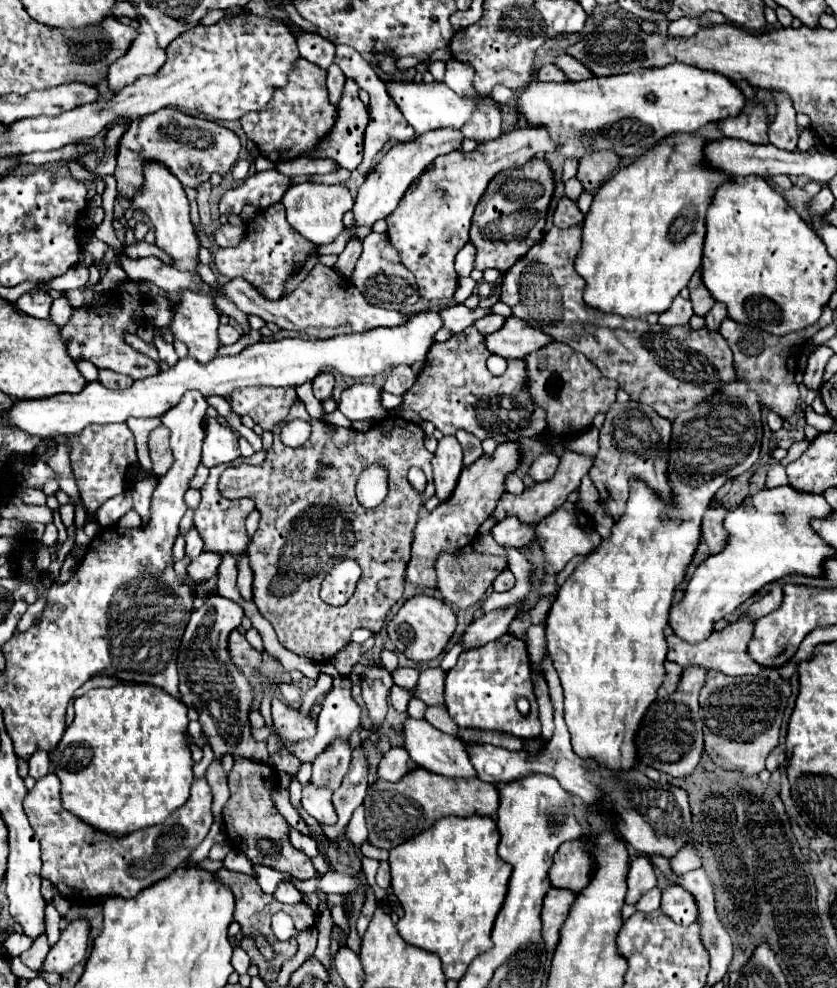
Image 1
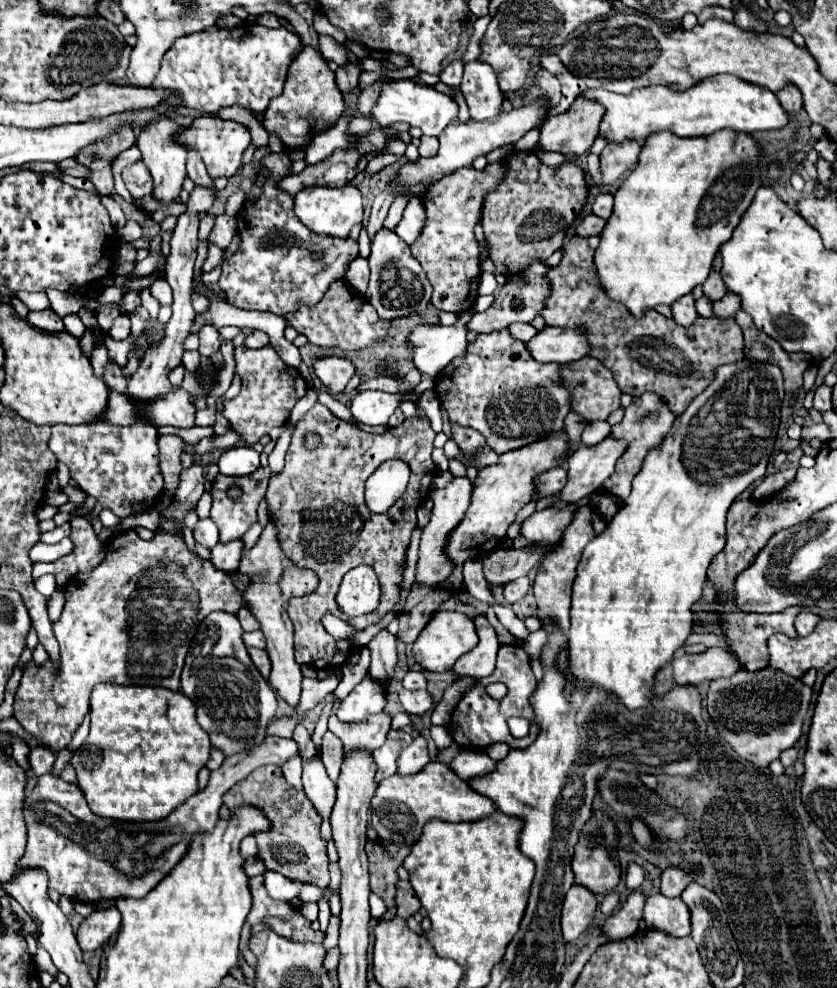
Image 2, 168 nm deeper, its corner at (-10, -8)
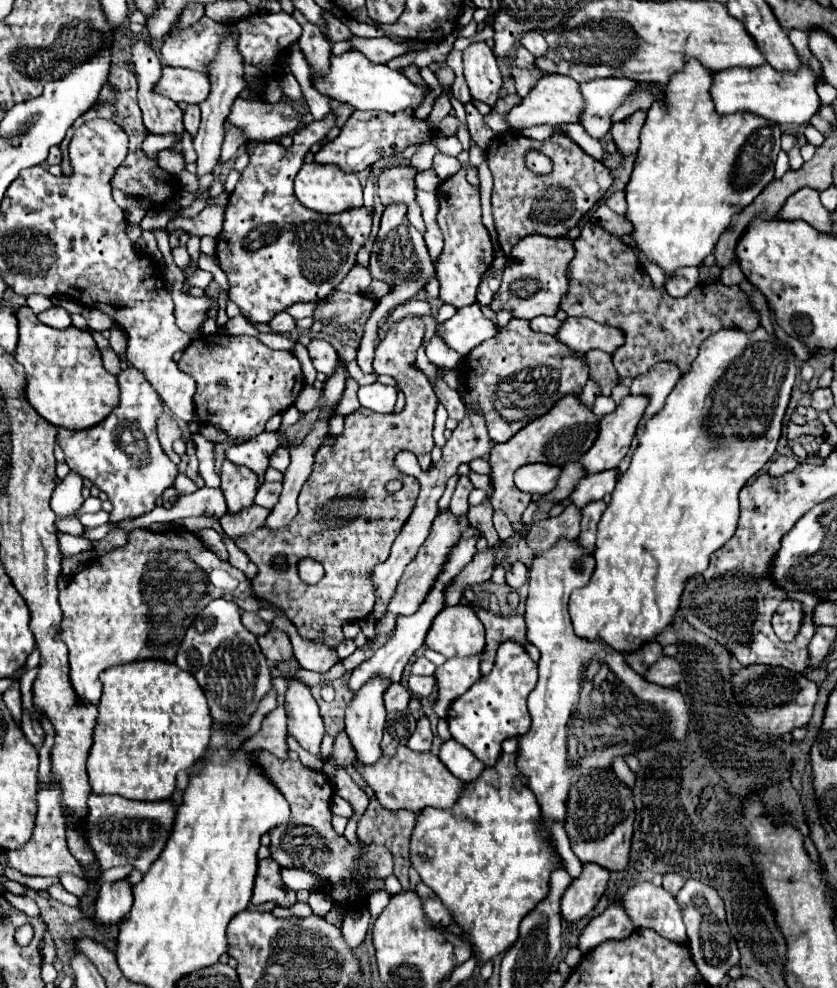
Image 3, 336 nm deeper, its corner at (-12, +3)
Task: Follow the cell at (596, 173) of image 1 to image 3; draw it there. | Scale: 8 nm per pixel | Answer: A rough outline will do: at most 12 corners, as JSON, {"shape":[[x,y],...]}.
{"shape":[[646,113],[612,125],[610,133],[622,155],[638,151]]}

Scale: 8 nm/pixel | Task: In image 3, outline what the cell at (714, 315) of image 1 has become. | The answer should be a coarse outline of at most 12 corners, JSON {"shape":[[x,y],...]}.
{"shape":[[738,259],[722,267],[720,281],[738,285],[744,277]]}

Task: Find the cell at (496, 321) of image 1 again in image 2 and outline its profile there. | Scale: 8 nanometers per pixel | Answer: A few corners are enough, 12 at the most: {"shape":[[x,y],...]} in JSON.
{"shape":[[510,324],[512,338],[526,342],[538,330],[530,324]]}

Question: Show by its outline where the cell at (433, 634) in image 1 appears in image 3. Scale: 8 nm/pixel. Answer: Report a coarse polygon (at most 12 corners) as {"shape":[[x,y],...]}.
{"shape":[[468,605],[444,609],[426,645],[444,657],[484,651],[484,625]]}

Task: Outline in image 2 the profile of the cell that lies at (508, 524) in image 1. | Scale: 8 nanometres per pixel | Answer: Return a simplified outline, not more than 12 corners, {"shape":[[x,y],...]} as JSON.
{"shape":[[568,508],[536,510],[522,522],[520,538],[554,544],[570,522]]}

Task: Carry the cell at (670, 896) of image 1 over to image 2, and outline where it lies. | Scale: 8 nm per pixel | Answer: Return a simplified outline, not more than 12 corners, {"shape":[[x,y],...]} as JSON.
{"shape":[[648,896],[648,928],[688,936],[690,908],[684,900]]}

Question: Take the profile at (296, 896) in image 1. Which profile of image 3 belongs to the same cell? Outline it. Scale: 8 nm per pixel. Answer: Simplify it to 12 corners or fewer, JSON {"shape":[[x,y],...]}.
{"shape":[[322,891],[310,893],[314,915],[326,915],[332,901]]}

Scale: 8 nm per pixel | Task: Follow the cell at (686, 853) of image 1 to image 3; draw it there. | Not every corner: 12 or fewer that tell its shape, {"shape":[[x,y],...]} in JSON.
{"shape":[[676,873],[664,875],[662,887],[676,895],[678,889],[684,885],[682,879]]}

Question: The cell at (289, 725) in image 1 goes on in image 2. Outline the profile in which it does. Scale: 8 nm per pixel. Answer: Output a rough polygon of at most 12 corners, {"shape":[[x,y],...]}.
{"shape":[[332,732],[322,738],[321,760],[336,780],[342,764],[342,742]]}

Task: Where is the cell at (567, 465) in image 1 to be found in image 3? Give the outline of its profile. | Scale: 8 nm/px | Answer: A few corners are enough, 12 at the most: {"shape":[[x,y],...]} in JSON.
{"shape":[[626,395],[600,421],[596,445],[580,459],[588,473],[616,469],[648,405]]}

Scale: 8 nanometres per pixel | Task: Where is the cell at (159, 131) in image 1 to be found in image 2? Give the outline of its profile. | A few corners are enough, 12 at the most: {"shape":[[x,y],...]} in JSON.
{"shape":[[196,118],[176,140],[212,180],[234,176],[250,146],[244,124]]}

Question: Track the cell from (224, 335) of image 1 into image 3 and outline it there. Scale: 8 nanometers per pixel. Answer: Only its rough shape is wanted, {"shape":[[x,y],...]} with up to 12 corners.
{"shape":[[288,313],[274,317],[270,327],[274,333],[290,333],[296,319]]}

